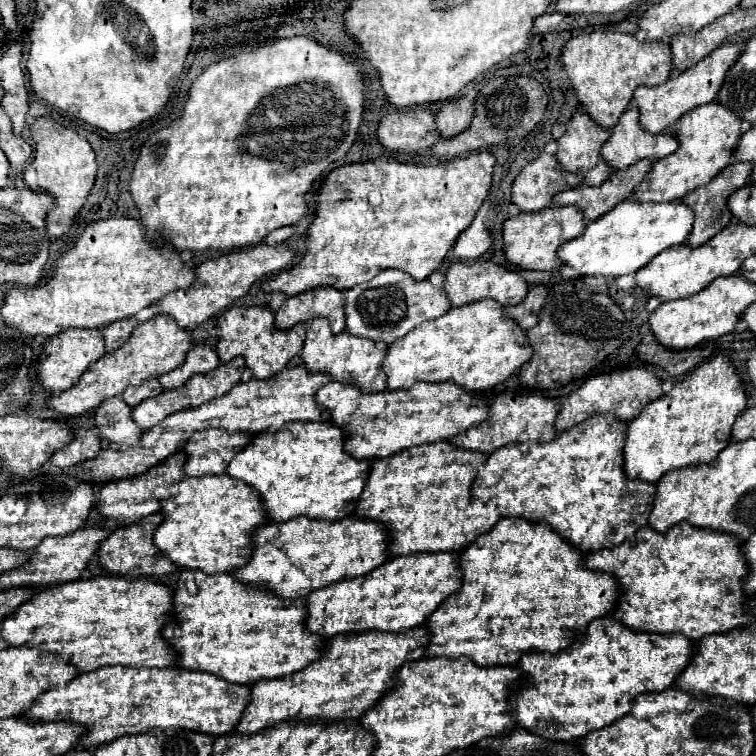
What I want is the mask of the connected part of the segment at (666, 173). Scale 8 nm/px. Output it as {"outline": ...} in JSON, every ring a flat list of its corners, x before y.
{"outline":[[717,102,703,104,679,120,679,130,675,136,679,138,679,150,653,164,653,170,645,176,641,188,635,190,635,198,639,202,681,200,695,188,709,184,731,162,731,156,741,138,741,120,733,110]]}

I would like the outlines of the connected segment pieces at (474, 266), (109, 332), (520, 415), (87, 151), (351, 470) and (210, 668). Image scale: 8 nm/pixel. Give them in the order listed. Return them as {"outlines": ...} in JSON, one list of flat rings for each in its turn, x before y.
{"outlines":[[[455,262,445,276,445,292,453,306,463,306,481,298,493,298,503,306,515,306,527,296,529,284,519,272,495,262]],[[125,318,125,320,121,320,121,322,113,322,111,326,107,326,105,328,105,344,107,344,107,350,109,352,113,352,113,350,117,350,119,346,123,346,127,340,129,340,129,336,131,336,131,332,133,332,133,328,137,326,139,322,137,322,137,318]],[[505,392,493,398,489,406,489,420,471,426,469,430,457,434,451,442,461,448,479,450,485,454,495,452,497,448,511,444,511,442,523,442,523,440,537,440,537,442,551,442,557,436,555,430,555,418,559,414,561,406,545,396,539,394,513,394]],[[47,118,35,120,35,124,31,126,31,136,35,140,35,154,33,154,33,160,27,162,25,166,23,180,27,188,35,192,43,192,53,198,55,210,47,218,47,234,53,240,57,240,69,232,75,216,85,206,87,196,95,184,97,160,95,160,95,152,91,144,83,136,79,136,77,132,53,120,47,120]],[[332,418,329,424,325,420,293,420,281,426,271,426,267,432,259,432,259,436,255,436,245,450,235,454,227,466,227,474,251,484,261,494,263,506,273,522,285,522,297,516,341,520,355,512,371,466,369,460,355,460,351,454,347,454,343,440,345,434,333,424]],[[197,570,191,572,191,576,195,578,199,590,195,596,189,596,185,586,187,576,189,572,181,574,179,586,175,590,175,622,171,622,163,630,165,640,179,652,179,666,189,670,211,672,227,682,251,684,259,680,273,680,287,674,295,674,311,662,319,660,319,654,327,640,321,634,311,634,305,628,307,598,277,598,273,592,265,592,263,586,245,584,233,574,203,574]]]}

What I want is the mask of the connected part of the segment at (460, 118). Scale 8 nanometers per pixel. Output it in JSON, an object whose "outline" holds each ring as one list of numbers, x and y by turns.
{"outline":[[467,98,445,102,437,112,437,128,443,138,453,138,469,128,475,108]]}

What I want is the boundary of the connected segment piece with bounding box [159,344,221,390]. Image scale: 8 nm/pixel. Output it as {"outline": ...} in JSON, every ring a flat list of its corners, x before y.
{"outline":[[197,344,197,346,193,346,193,350,189,350,189,358,181,366,177,366,177,370,171,370,169,374,161,376,159,382,165,390,181,388,193,374,209,374,219,364,221,362,213,348,209,348,205,344]]}

